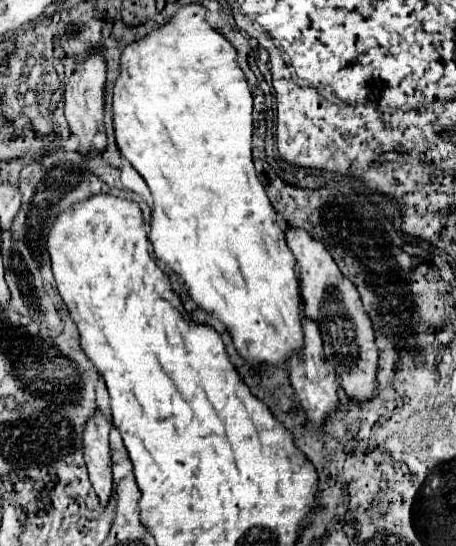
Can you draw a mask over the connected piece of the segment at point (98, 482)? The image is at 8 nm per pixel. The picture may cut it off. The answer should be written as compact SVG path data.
M98 409L94 415L88 417L82 433L84 461L90 473L92 487L96 489L102 505L108 503L108 497L114 487L112 467L110 467L110 443L108 443L110 429L112 429L112 423Z

